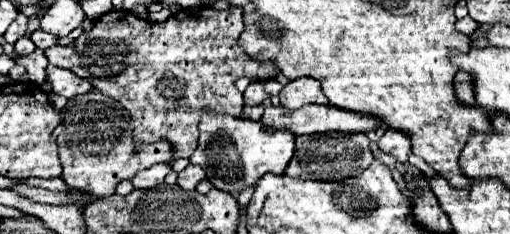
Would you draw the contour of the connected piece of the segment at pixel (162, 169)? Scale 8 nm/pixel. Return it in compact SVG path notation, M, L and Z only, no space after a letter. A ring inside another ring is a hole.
M158 164L158 166L150 166L142 172L136 174L136 178L132 180L134 188L154 188L158 184L164 182L164 176L170 172L170 164Z

